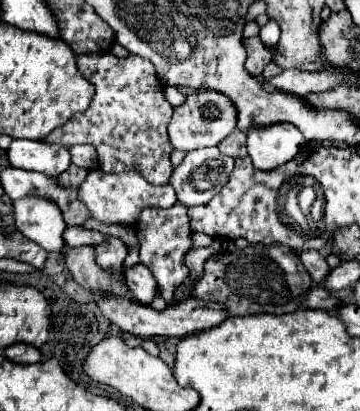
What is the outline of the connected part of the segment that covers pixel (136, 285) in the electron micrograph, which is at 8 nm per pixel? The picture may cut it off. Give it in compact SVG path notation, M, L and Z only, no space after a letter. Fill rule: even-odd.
M137 263L137 265L129 267L129 269L125 269L125 283L127 283L131 295L139 303L149 305L155 299L157 283L155 283L151 271L143 263Z

